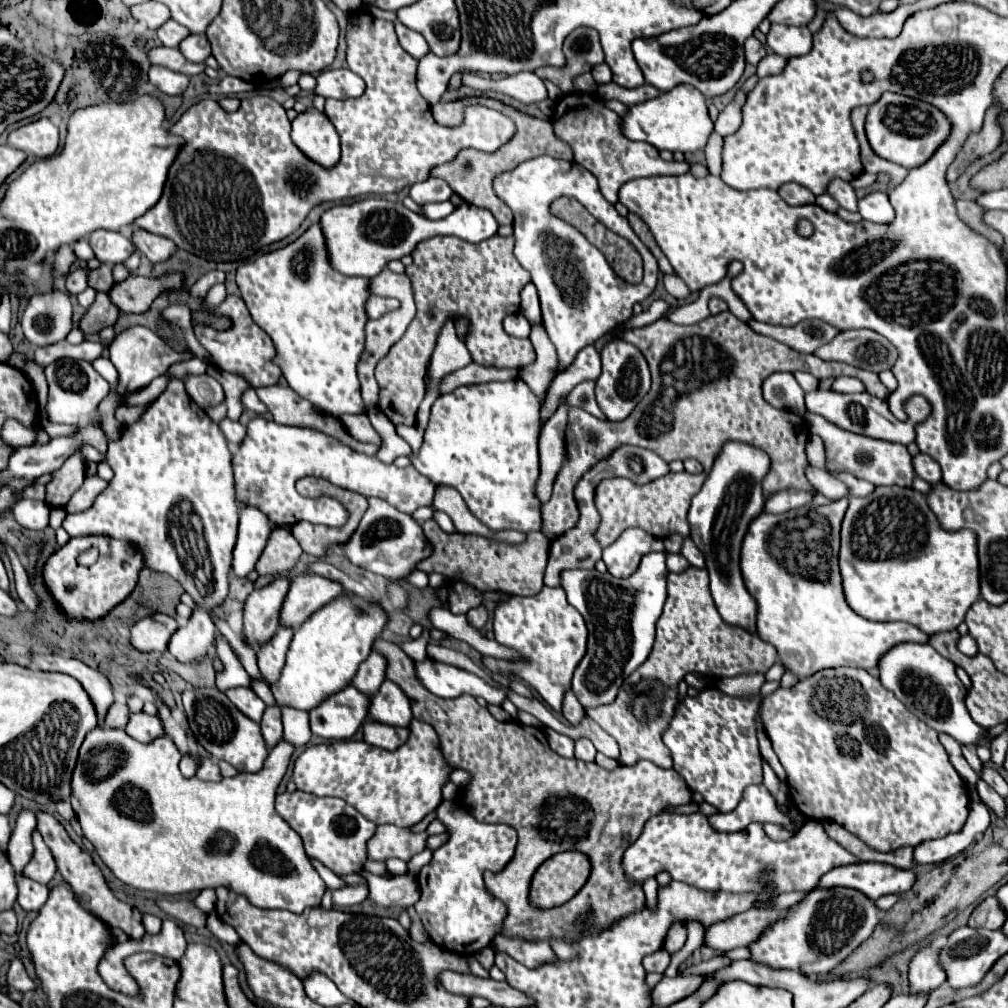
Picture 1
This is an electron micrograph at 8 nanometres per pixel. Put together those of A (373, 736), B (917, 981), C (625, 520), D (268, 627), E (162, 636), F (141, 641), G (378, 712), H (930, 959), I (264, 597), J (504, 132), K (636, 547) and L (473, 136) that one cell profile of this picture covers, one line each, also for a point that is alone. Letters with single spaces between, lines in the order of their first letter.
A
B H
C
D I
E F
G
J L
K

